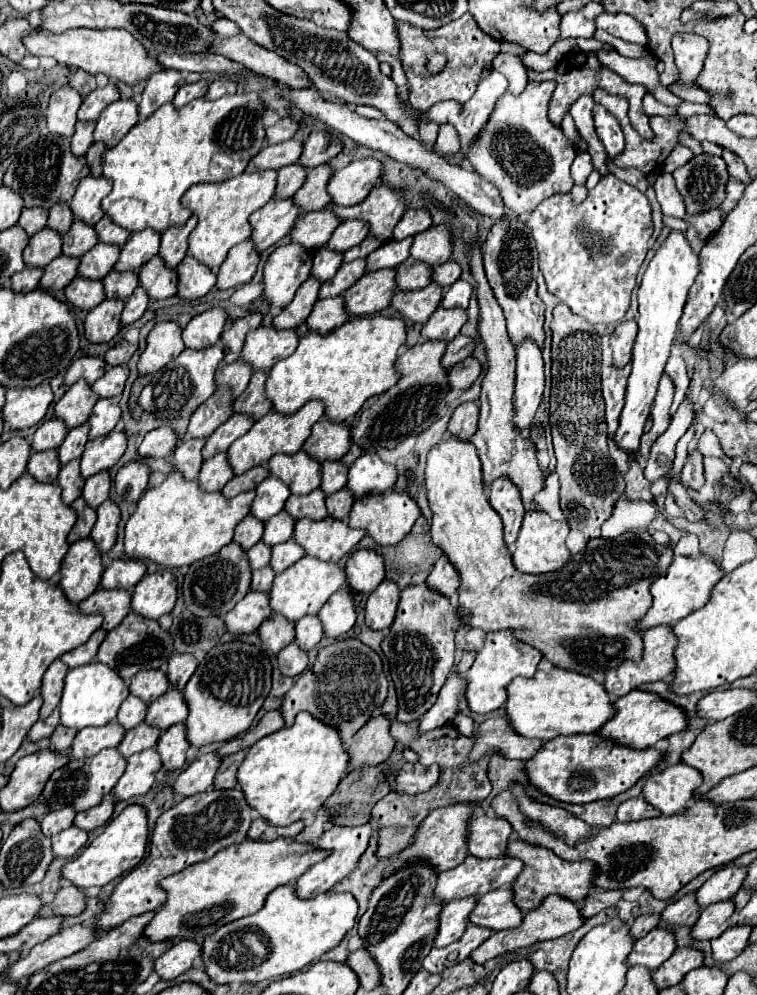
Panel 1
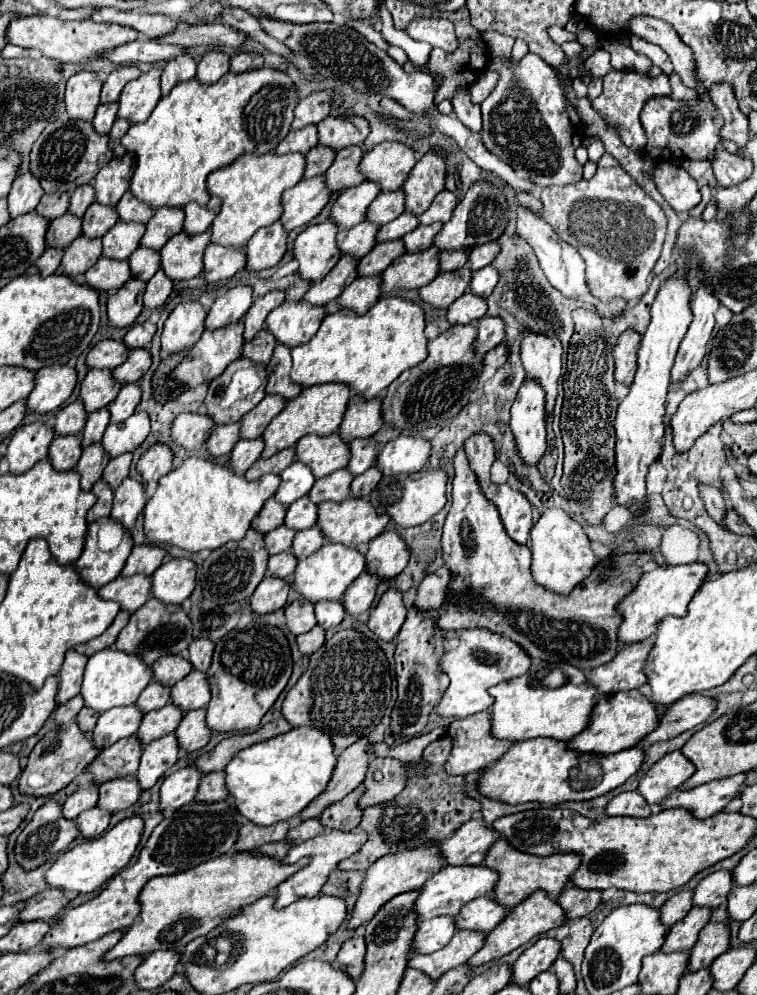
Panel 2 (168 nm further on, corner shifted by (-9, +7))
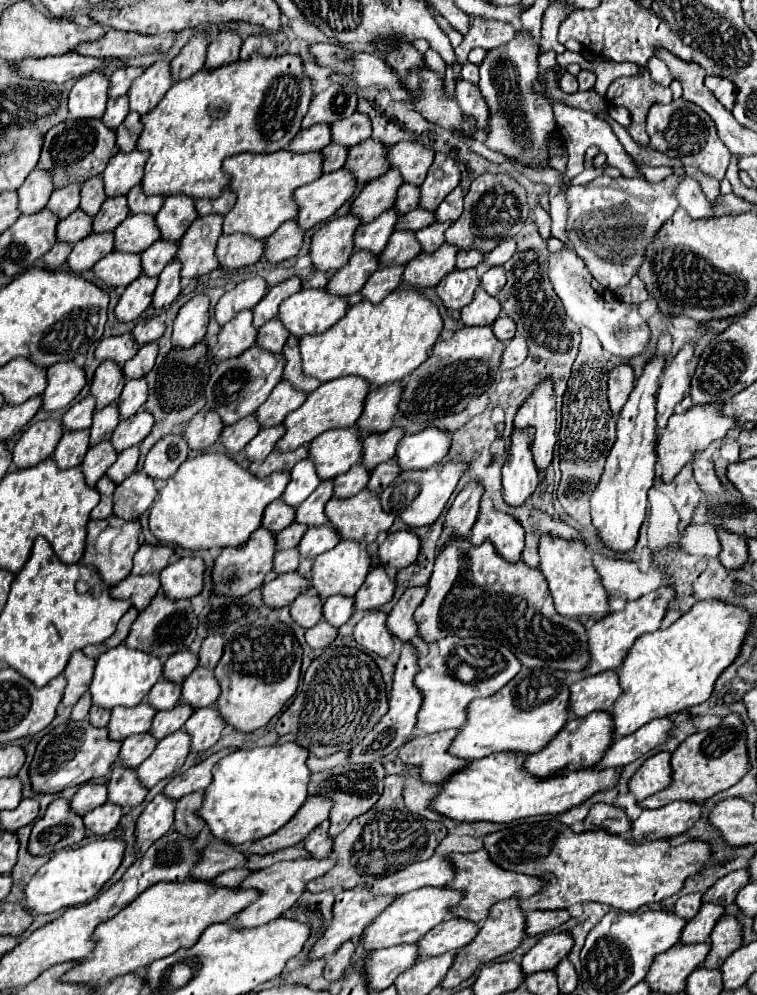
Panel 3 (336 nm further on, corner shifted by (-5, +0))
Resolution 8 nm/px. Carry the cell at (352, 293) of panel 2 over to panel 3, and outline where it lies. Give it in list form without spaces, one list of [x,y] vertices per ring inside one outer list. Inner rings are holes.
[[[392,266],[392,268],[380,268],[376,270],[364,284],[364,288],[360,290],[362,298],[372,302],[372,304],[380,304],[392,290],[396,290],[400,286],[400,276],[402,276],[404,266]]]

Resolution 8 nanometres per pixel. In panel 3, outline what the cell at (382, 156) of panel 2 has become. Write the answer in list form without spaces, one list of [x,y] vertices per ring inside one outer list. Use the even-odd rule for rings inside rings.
[[[398,142],[394,146],[388,146],[386,150],[386,160],[390,168],[400,172],[404,184],[414,186],[420,186],[420,180],[424,180],[424,172],[428,172],[432,156],[432,150],[414,142]]]

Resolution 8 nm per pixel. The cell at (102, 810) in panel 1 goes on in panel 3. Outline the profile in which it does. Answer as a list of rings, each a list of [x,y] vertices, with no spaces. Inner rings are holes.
[[[122,764],[112,766],[112,776],[108,780],[108,802],[118,804],[120,808],[136,808],[144,796],[146,788],[138,784],[138,776],[134,770],[124,768]]]

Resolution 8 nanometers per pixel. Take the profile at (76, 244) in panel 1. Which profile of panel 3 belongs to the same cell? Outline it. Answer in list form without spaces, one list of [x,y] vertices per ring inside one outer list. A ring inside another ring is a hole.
[[[126,196],[106,198],[100,212],[92,220],[92,232],[114,232],[114,228],[128,216]]]

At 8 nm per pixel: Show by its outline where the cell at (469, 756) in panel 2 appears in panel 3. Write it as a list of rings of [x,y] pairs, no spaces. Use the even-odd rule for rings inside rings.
[[[442,730],[436,734],[416,736],[400,748],[400,758],[408,766],[420,766],[420,776],[424,782],[442,784],[444,780],[466,768],[466,764],[470,764],[470,760],[452,756],[448,752],[458,732],[460,730]]]

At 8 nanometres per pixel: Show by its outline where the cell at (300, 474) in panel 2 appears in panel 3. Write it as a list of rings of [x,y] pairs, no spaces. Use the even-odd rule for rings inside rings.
[[[306,458],[290,470],[290,482],[282,494],[282,500],[288,506],[296,508],[318,488],[318,484],[320,484],[320,478],[316,476],[314,464],[312,464],[312,460]]]

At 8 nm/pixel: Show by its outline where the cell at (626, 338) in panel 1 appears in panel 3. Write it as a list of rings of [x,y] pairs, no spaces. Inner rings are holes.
[[[618,364],[608,376],[608,402],[612,412],[620,412],[620,408],[628,400],[628,392],[632,392],[634,372],[628,364]]]

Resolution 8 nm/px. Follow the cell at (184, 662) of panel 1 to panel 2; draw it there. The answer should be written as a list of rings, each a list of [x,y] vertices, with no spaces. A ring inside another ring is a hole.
[[[194,639],[188,647],[188,661],[198,671],[208,671],[214,653],[214,641],[208,639]]]

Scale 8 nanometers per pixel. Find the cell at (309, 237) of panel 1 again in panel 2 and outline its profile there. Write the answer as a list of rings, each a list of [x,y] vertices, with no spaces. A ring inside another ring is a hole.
[[[364,181],[356,187],[350,187],[340,193],[336,199],[330,219],[340,225],[340,229],[350,229],[366,219],[368,205],[378,197],[380,185],[376,181]]]

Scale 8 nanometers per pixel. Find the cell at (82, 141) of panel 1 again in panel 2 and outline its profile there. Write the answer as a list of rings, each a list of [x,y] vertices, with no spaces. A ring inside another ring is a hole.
[[[114,101],[114,103],[102,103],[100,107],[98,107],[98,111],[96,111],[96,117],[94,117],[94,127],[96,127],[96,131],[98,133],[110,133],[110,129],[112,129],[112,123],[114,123],[114,119],[116,119],[116,113],[118,113],[118,101]]]

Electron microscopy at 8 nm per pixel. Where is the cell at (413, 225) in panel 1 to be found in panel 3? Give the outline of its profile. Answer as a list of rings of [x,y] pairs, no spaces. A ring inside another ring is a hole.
[[[454,188],[438,206],[436,210],[436,222],[456,222],[458,216],[462,214],[462,188]]]

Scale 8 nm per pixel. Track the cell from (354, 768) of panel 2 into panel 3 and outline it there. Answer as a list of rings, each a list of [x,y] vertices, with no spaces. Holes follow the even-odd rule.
[[[320,794],[308,798],[306,804],[296,812],[296,816],[286,826],[282,826],[280,830],[276,830],[274,834],[270,834],[262,840],[256,840],[250,848],[250,852],[252,854],[268,854],[268,852],[274,852],[280,848],[300,844],[312,828],[316,828],[320,822],[328,820],[332,806],[334,806],[332,800],[324,798]]]

